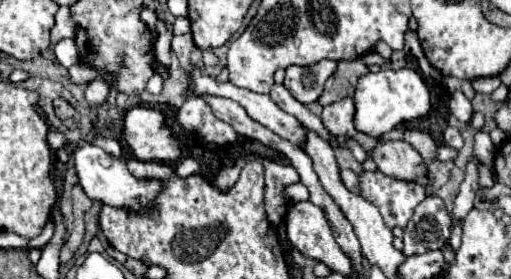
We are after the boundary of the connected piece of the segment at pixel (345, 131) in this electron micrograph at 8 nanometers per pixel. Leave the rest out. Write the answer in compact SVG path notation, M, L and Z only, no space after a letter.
M346 97L342 101L336 101L334 105L328 105L324 107L322 111L322 123L324 127L336 135L336 137L342 137L342 139L354 139L360 143L360 147L364 151L372 151L376 145L378 145L378 139L376 137L370 137L366 133L360 133L354 129L354 103L352 103L352 97Z

